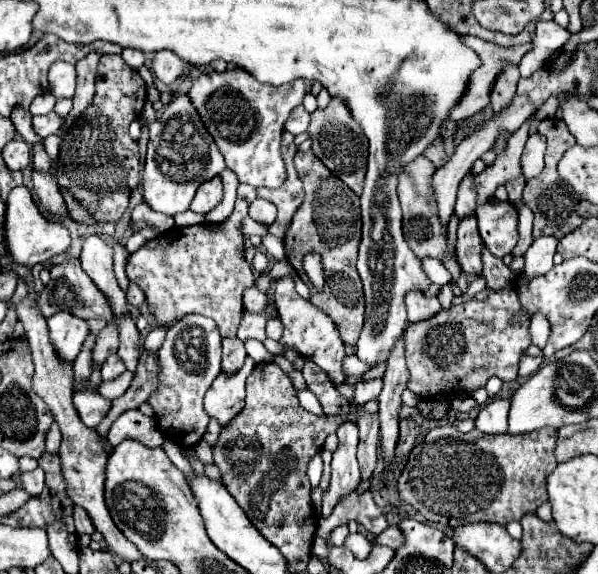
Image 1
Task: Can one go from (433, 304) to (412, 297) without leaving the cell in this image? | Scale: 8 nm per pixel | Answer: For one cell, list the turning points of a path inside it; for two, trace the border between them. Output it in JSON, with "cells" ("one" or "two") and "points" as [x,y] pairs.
{"cells":"one","points":[[423,303]]}

